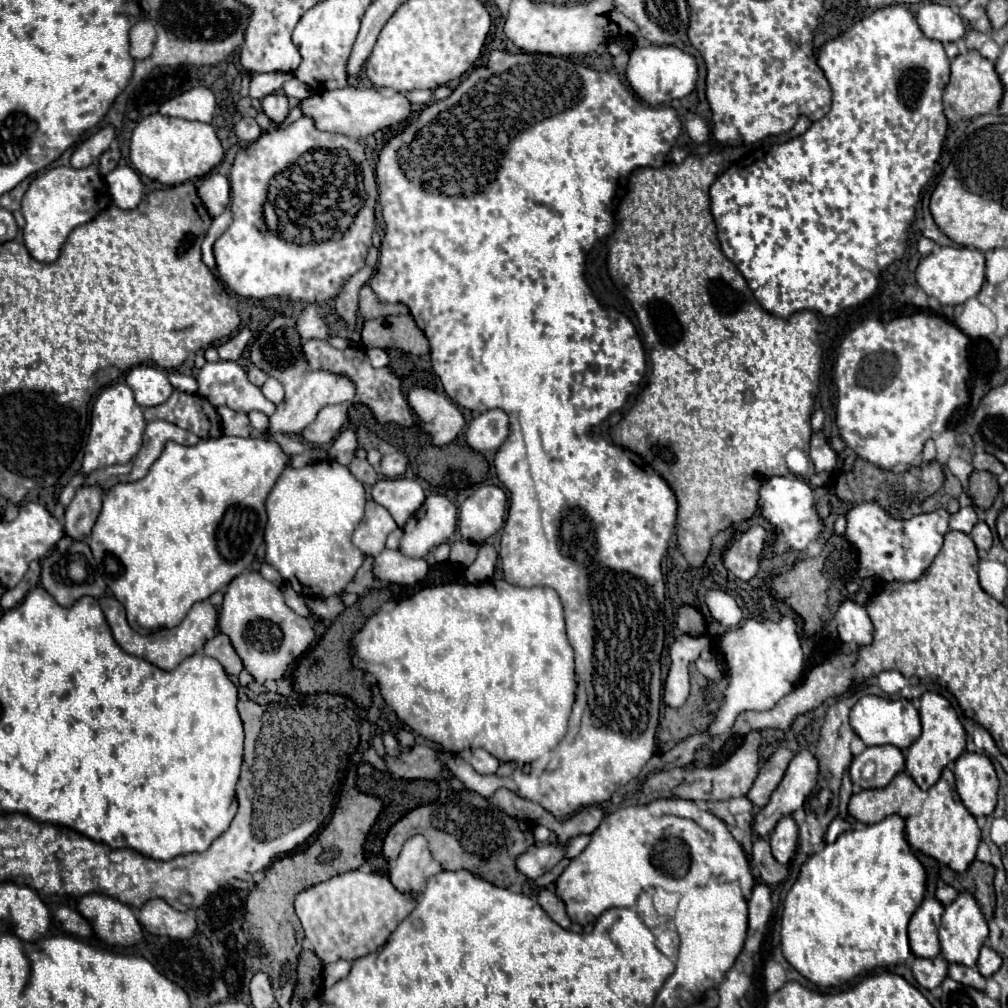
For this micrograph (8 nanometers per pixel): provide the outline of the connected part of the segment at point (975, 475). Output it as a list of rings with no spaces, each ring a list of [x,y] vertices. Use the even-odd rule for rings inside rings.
[[[972,472],[970,476],[970,488],[968,494],[974,500],[974,504],[982,510],[988,510],[994,502],[994,498],[998,496],[1000,486],[994,474],[990,472]]]

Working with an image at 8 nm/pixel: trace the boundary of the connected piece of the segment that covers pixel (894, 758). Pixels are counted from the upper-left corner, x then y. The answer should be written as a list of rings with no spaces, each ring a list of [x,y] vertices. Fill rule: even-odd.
[[[886,744],[886,746],[870,746],[860,756],[856,756],[852,760],[850,778],[852,778],[854,784],[858,784],[862,788],[884,788],[902,770],[904,770],[904,756],[902,756],[902,750],[900,748],[896,748],[892,744]],[[870,760],[876,764],[876,776],[874,776],[872,782],[864,782],[860,778],[860,770]]]

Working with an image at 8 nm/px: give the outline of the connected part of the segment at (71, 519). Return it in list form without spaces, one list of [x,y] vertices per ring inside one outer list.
[[[98,486],[78,488],[74,500],[66,508],[64,534],[74,540],[88,538],[92,524],[96,522],[96,516],[100,514],[100,506],[102,506],[100,500],[102,500],[102,490]]]

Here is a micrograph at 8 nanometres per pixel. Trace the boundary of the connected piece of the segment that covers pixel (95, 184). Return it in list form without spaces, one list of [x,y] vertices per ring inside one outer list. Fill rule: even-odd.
[[[60,166],[60,168],[46,170],[42,176],[32,180],[30,188],[22,198],[22,214],[26,220],[22,232],[24,232],[24,244],[28,252],[38,262],[44,264],[54,262],[72,228],[90,222],[108,204],[110,204],[110,194],[96,166],[88,166],[80,170],[72,166]]]

